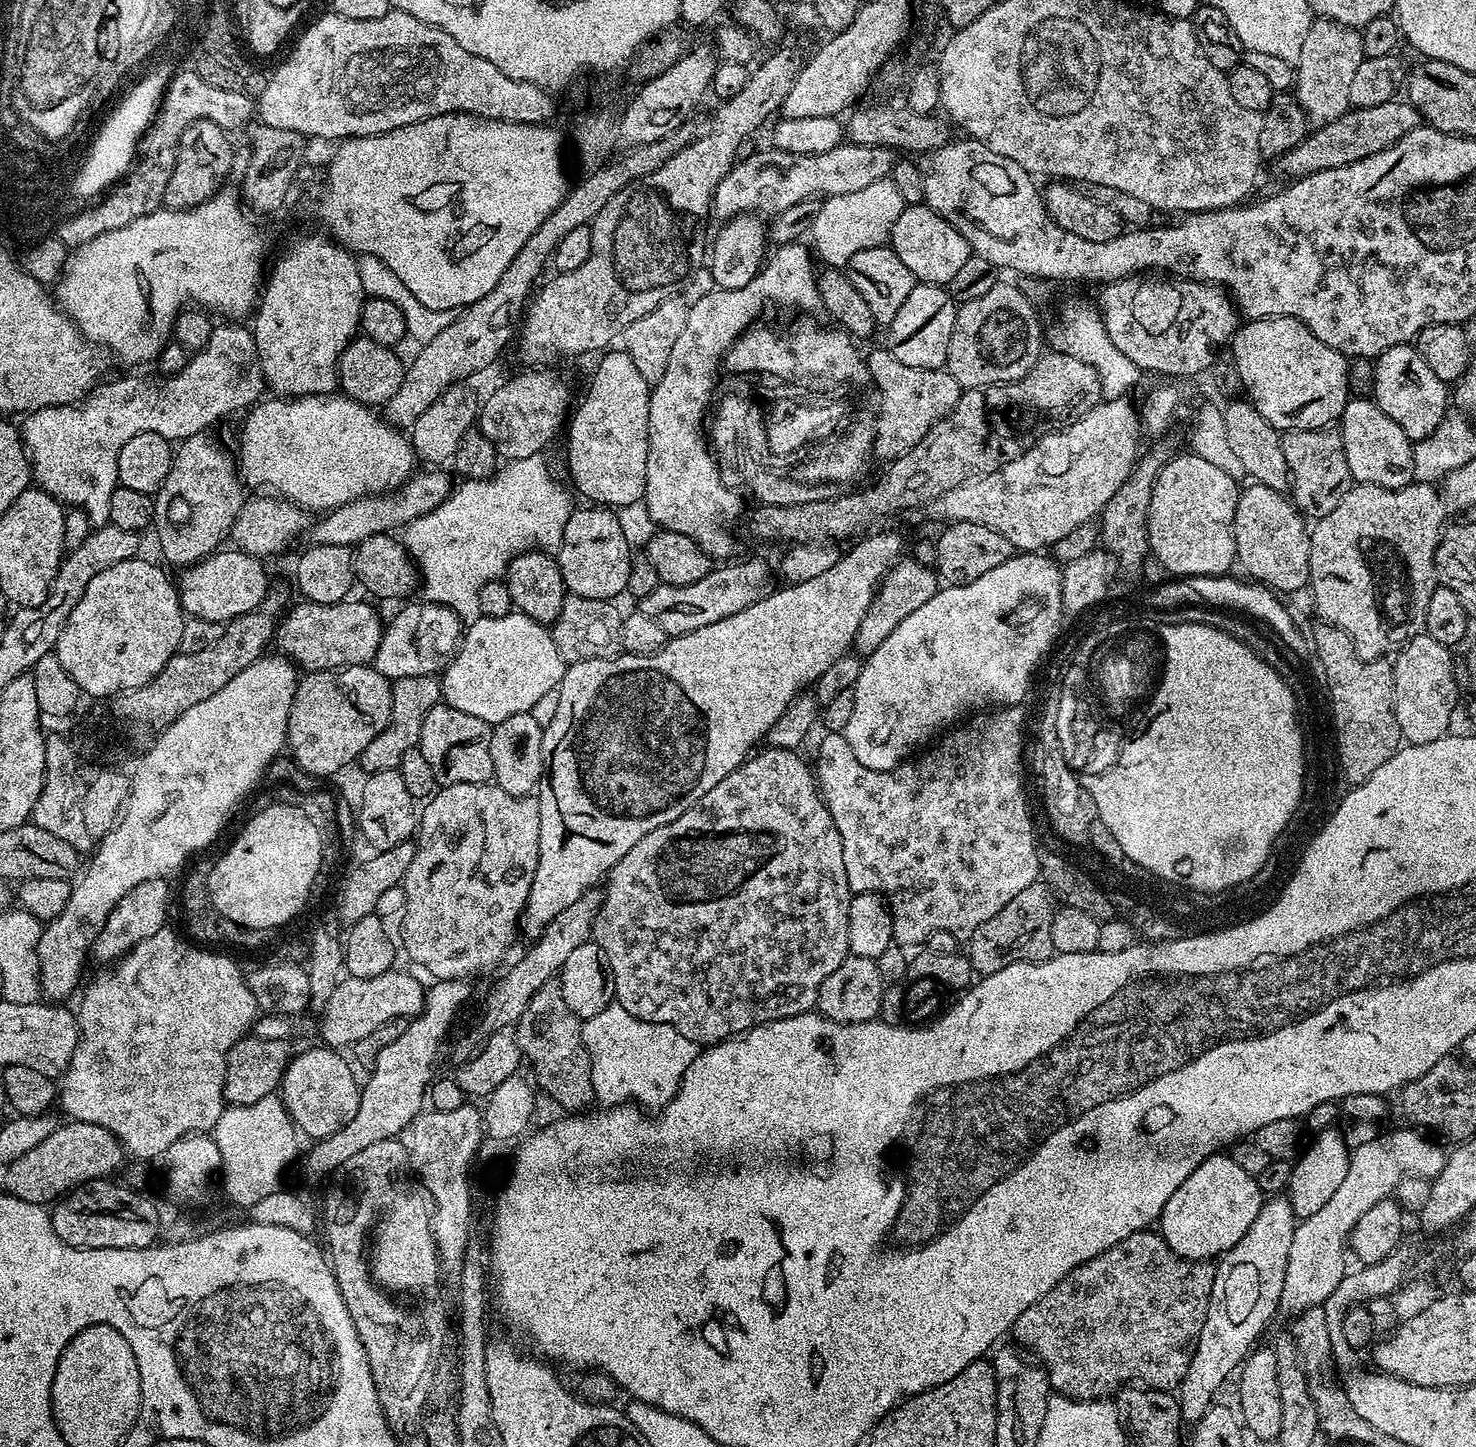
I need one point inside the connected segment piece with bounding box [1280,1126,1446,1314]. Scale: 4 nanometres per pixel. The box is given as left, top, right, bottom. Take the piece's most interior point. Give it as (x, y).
(1376, 1167)

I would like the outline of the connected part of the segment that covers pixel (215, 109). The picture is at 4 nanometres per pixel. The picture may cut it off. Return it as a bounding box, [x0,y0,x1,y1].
[59,70,254,246]

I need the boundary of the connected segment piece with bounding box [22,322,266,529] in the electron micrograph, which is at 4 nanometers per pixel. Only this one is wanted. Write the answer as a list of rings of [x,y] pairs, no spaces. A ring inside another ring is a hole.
[[[228,322],[213,327],[210,342],[202,351],[189,355],[188,364],[173,376],[124,376],[121,380],[112,380],[109,384],[97,387],[79,404],[52,406],[27,413],[23,417],[22,439],[24,451],[32,463],[32,478],[35,487],[41,488],[61,504],[79,508],[88,517],[93,529],[103,528],[110,514],[110,494],[118,487],[118,454],[122,446],[138,434],[157,432],[170,442],[179,442],[209,431],[211,424],[219,422],[223,416],[243,413],[253,407],[265,395],[266,385],[262,366],[258,358],[256,343],[247,327],[239,328],[239,323]]]

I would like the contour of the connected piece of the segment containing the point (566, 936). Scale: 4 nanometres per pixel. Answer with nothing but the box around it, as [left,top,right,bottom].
[474,889,603,1041]

